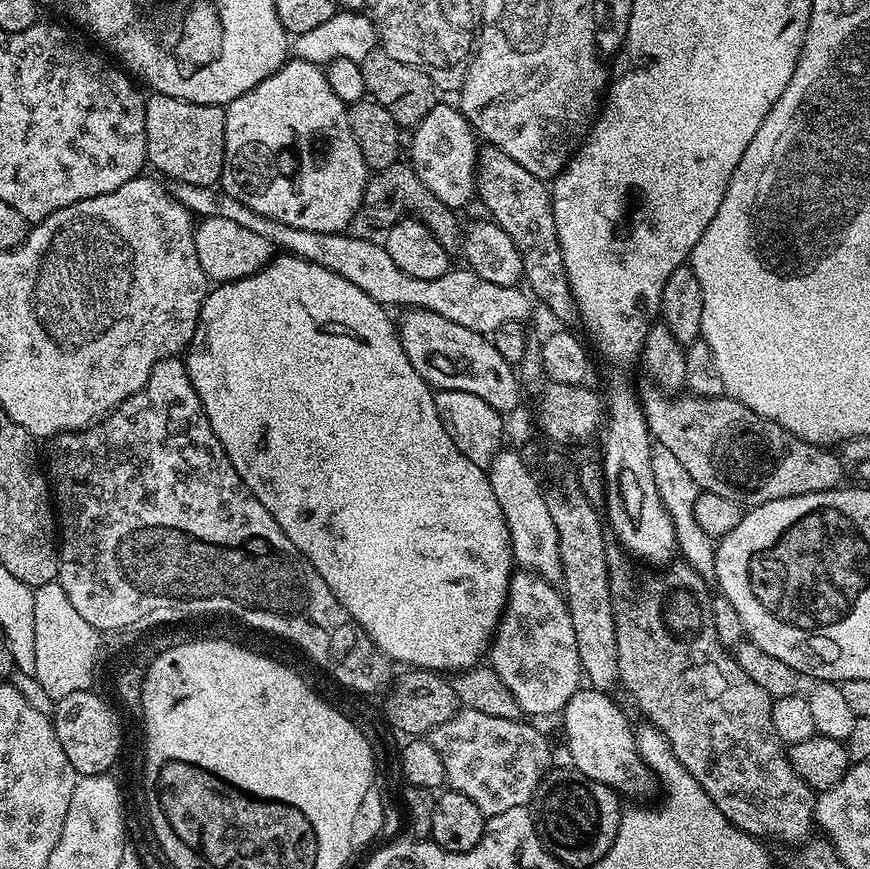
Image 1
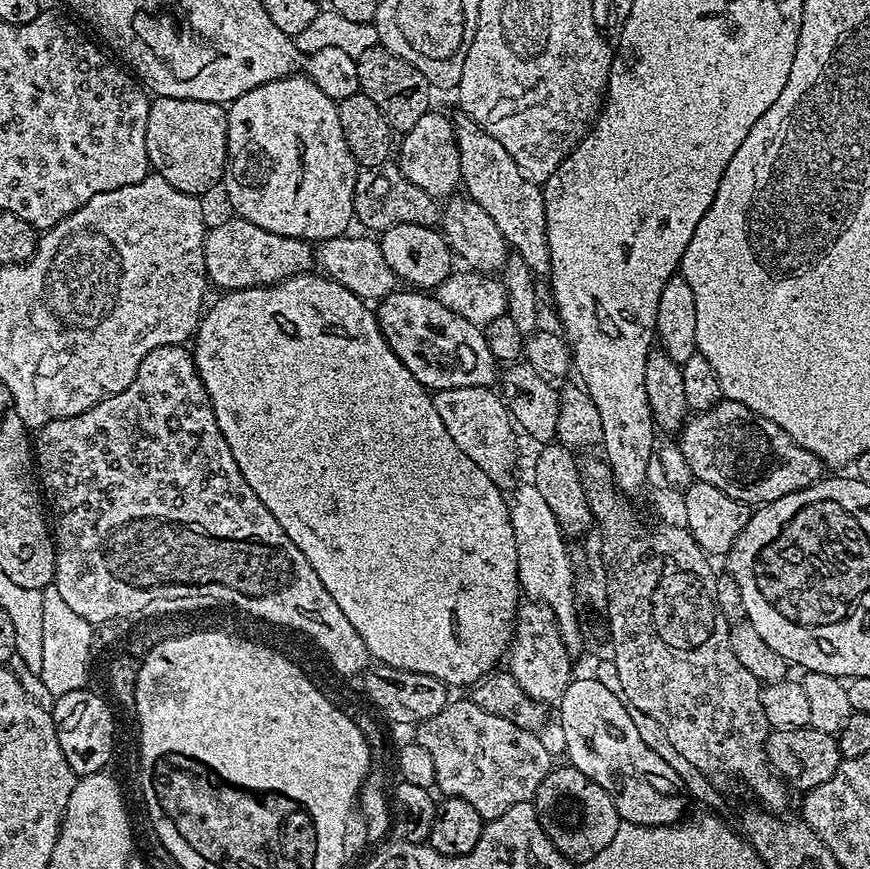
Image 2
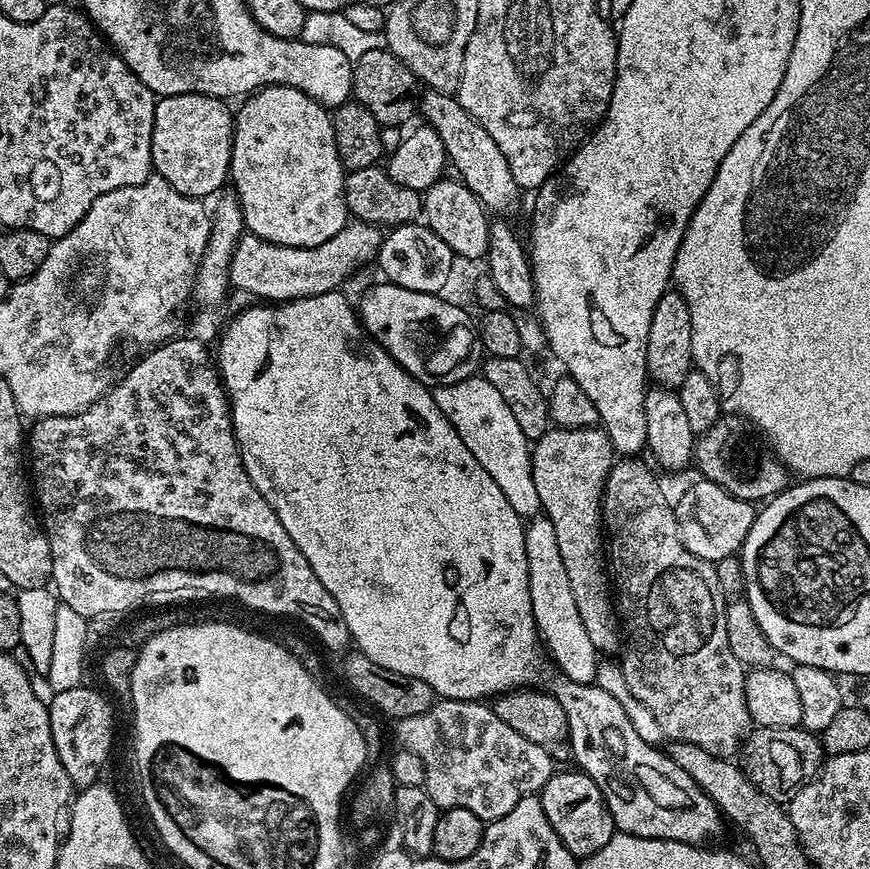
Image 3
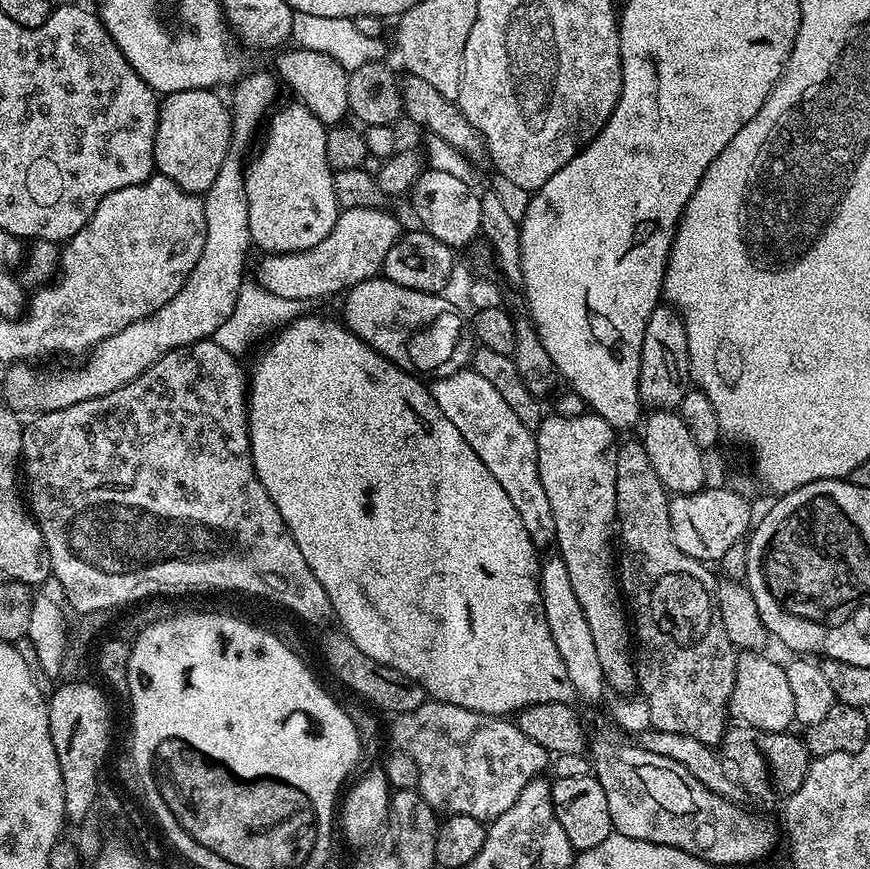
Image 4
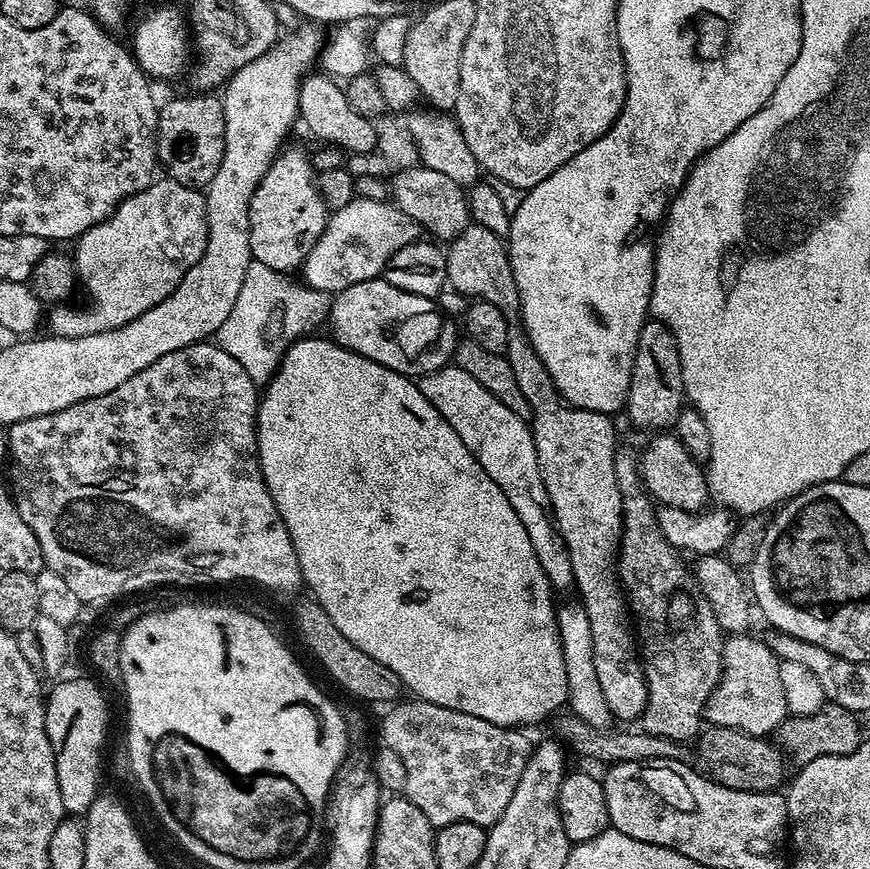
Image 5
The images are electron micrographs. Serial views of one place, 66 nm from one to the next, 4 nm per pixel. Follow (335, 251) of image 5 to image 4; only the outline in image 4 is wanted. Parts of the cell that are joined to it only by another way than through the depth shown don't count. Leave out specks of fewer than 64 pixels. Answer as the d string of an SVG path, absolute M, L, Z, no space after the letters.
M383 207L343 209L340 217L334 222L334 230L330 230L330 234L326 234L326 238L322 238L322 242L318 242L318 246L305 252L261 255L255 279L270 294L278 294L278 298L290 298L301 302L316 300L319 296L332 296L335 292L343 293L358 282L373 279L383 269L384 259L390 252L390 246L394 246L394 242L399 240L402 235L402 227L400 228L399 222L390 213L384 211Z

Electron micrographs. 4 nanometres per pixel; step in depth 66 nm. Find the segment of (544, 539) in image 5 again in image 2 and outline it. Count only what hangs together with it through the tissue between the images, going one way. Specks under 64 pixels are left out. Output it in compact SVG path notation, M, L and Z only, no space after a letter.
M462 386L461 388L442 388L432 392L434 410L438 410L438 418L446 422L446 430L450 430L450 438L458 442L458 450L483 470L496 484L507 486L512 480L512 467L516 464L517 429L508 414L504 397L492 388L478 386Z

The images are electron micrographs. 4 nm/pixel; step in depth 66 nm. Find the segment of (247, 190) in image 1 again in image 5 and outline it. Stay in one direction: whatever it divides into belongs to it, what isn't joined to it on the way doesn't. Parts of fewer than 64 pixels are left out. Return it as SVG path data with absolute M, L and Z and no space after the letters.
M285 147L277 156L270 170L262 178L262 182L254 190L254 198L250 202L250 250L252 258L262 262L262 266L270 266L270 270L292 274L299 269L304 260L314 250L318 238L324 233L328 225L330 210L324 205L320 196L317 181L314 179L314 164L300 148Z

